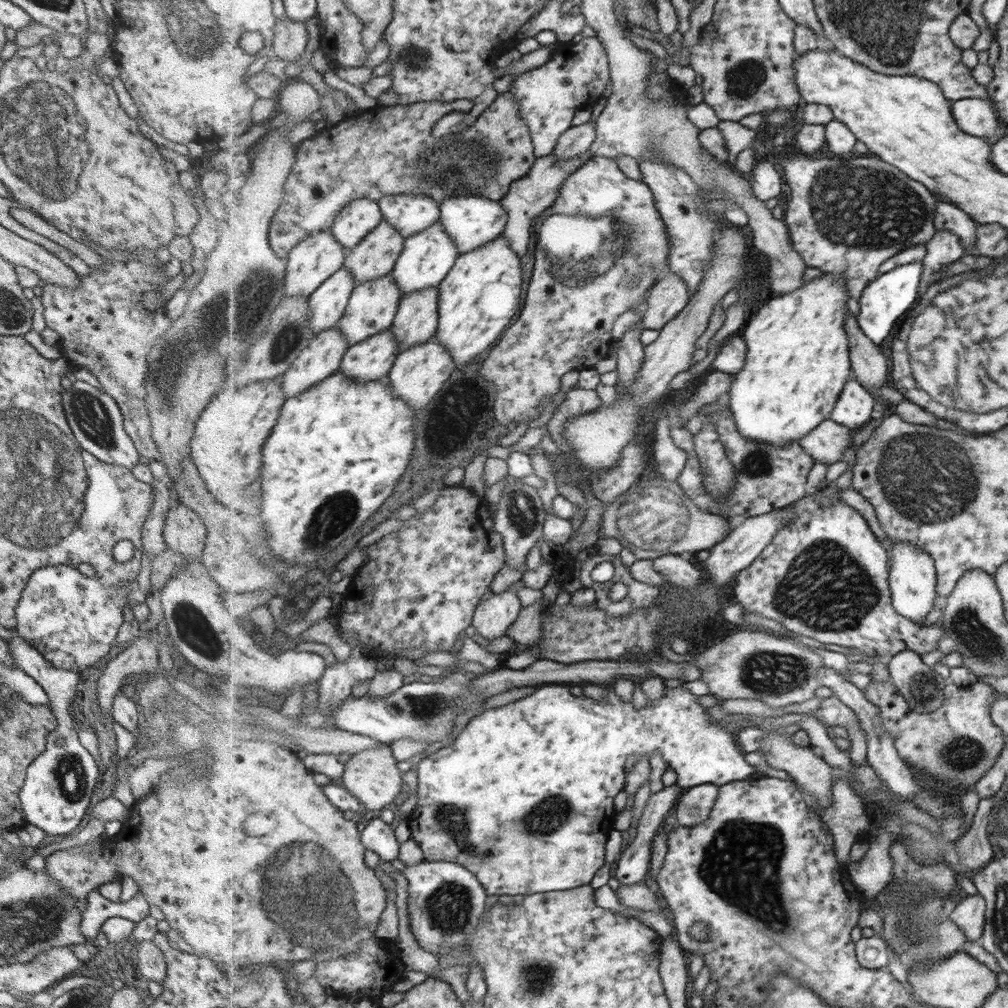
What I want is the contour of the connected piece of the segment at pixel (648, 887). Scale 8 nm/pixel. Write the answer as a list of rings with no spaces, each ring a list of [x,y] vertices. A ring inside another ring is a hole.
[[[649,882],[639,884],[623,884],[617,889],[617,898],[625,906],[641,911],[667,912],[667,903],[659,888]]]

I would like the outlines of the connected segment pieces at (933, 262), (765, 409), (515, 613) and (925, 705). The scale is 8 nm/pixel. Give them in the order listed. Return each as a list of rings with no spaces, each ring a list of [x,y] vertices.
[[[936,230],[935,235],[926,244],[925,258],[922,262],[922,283],[919,284],[919,295],[935,283],[934,276],[948,264],[953,264],[964,255],[964,249],[956,234],[947,230]]]
[[[824,273],[820,277],[805,282],[805,286],[801,290],[795,290],[783,296],[778,295],[774,299],[765,301],[763,305],[751,316],[747,325],[743,328],[741,336],[747,341],[748,353],[745,368],[735,374],[735,380],[732,389],[729,392],[729,408],[734,412],[734,419],[738,424],[738,430],[742,436],[757,441],[759,443],[771,443],[778,447],[786,447],[791,443],[799,442],[805,436],[815,431],[815,428],[821,426],[824,420],[830,418],[834,411],[835,405],[838,403],[839,395],[842,394],[846,384],[854,377],[854,369],[850,357],[850,336],[846,331],[846,320],[849,308],[847,308],[847,300],[849,300],[849,288],[847,288],[847,280],[841,276],[841,273]]]
[[[523,579],[514,584],[507,592],[493,593],[477,607],[472,626],[481,637],[491,641],[503,638],[513,626],[524,607],[517,596],[517,589],[526,586]]]
[[[907,650],[889,657],[888,671],[911,712],[931,712],[943,704],[943,690],[948,681],[923,664],[915,652]]]

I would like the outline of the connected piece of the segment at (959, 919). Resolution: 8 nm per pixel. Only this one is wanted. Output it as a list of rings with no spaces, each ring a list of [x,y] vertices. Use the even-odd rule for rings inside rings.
[[[978,892],[973,895],[961,894],[948,918],[958,925],[968,941],[979,943],[978,938],[984,922],[983,897]]]

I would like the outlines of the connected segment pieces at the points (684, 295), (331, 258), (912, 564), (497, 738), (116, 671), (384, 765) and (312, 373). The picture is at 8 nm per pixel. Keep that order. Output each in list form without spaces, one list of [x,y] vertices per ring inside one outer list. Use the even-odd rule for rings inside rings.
[[[669,272],[651,290],[645,304],[643,327],[661,330],[690,303],[690,289],[676,272]]]
[[[331,229],[302,240],[289,254],[287,280],[284,284],[287,296],[310,297],[322,284],[337,271],[341,271],[346,263],[347,248],[333,236]]]
[[[899,541],[890,542],[890,589],[894,611],[908,619],[923,621],[931,610],[936,591],[936,572],[932,558],[918,546]]]
[[[614,683],[607,684],[604,687],[609,690],[607,700],[591,700],[585,696],[573,696],[569,692],[568,684],[543,684],[537,687],[537,692],[517,700],[507,706],[499,706],[491,710],[484,711],[469,720],[469,723],[458,735],[459,738],[454,740],[450,745],[431,753],[424,757],[418,766],[418,784],[417,792],[418,801],[416,808],[407,815],[407,822],[411,830],[411,838],[415,839],[424,852],[424,858],[427,861],[455,861],[465,868],[471,868],[475,876],[479,876],[479,882],[483,882],[487,894],[509,894],[517,896],[522,894],[534,895],[537,893],[546,893],[551,891],[570,891],[573,888],[579,888],[585,885],[591,885],[600,868],[606,865],[607,835],[611,830],[615,830],[615,796],[625,788],[625,766],[629,756],[637,755],[651,756],[656,750],[662,752],[665,764],[671,768],[677,775],[677,784],[682,788],[697,786],[700,784],[713,783],[723,786],[735,781],[749,779],[755,774],[755,768],[745,760],[745,752],[739,745],[739,738],[735,738],[727,728],[719,726],[709,710],[701,706],[699,696],[691,694],[689,688],[665,688],[663,697],[659,700],[649,701],[645,708],[635,710],[633,702],[621,700],[613,690]]]
[[[146,632],[146,638],[139,638],[133,641],[133,644],[128,648],[124,648],[124,651],[119,653],[116,658],[109,661],[105,665],[105,669],[103,674],[99,675],[99,678],[96,681],[97,685],[97,704],[101,709],[102,713],[105,715],[111,714],[111,704],[112,699],[114,698],[115,693],[119,690],[119,685],[122,682],[121,680],[124,679],[124,676],[128,674],[151,674],[153,676],[159,675],[157,672],[159,669],[158,666],[158,659],[157,659],[157,651],[156,648],[153,646],[151,640],[148,640],[149,632]]]
[[[387,744],[362,750],[351,755],[346,762],[345,773],[340,783],[360,800],[363,809],[383,810],[403,790],[403,778],[401,778],[403,773],[397,768],[397,761],[394,757],[394,749]]]
[[[339,326],[320,332],[281,376],[287,398],[304,393],[340,370],[350,344]]]

